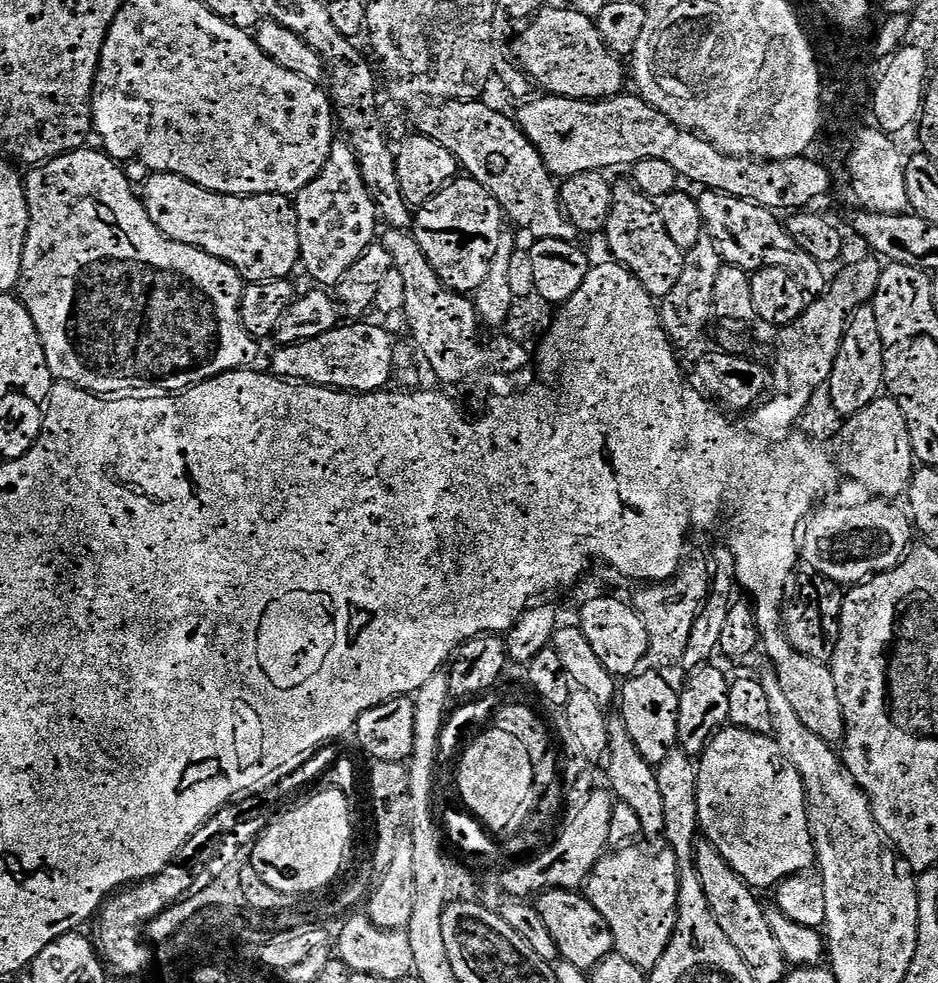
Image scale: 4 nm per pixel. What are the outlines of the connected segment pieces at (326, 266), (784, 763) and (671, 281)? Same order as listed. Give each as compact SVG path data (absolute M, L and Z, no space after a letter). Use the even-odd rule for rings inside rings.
M333 143L322 170L296 193L294 207L300 243L299 263L320 283L317 285L339 285L350 266L354 266L377 239L378 209L366 190L356 150L351 143Z
M725 726L713 736L712 741L708 743L708 749L704 755L699 757L696 770L696 789L698 790L698 825L699 831L706 835L707 843L712 844L722 854L728 865L739 874L753 890L760 888L775 889L777 884L783 882L786 878L796 876L800 872L807 872L817 863L815 843L812 841L810 826L808 825L807 806L805 804L803 780L799 776L798 770L794 768L782 750L776 744L771 735L758 732L747 732L745 728L735 726Z
M631 182L617 183L613 187L607 236L611 259L629 268L640 285L654 298L663 298L674 290L674 286L678 286L678 278L682 278L685 249L674 246L674 238L666 234L657 201L645 192L639 192Z

